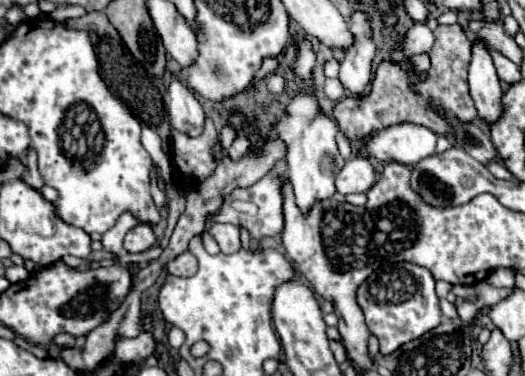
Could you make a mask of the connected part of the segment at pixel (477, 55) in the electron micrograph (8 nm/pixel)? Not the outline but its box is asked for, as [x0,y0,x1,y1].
[469,39,501,123]

